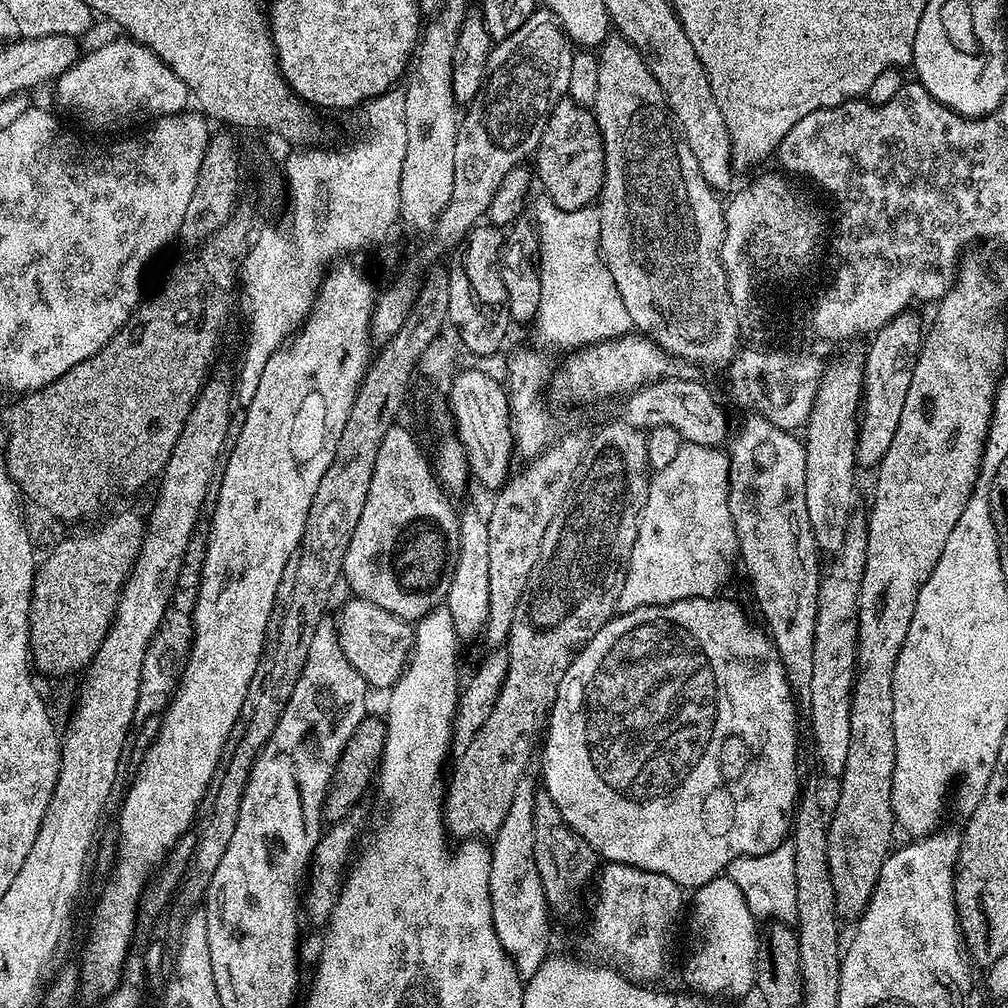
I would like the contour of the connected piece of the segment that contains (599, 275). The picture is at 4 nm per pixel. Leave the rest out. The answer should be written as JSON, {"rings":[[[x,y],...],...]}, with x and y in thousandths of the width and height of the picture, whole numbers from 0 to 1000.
{"rings":[[[536,196],[532,202],[530,213],[532,231],[536,233],[534,265],[538,280],[538,300],[532,309],[530,326],[544,341],[553,341],[561,347],[576,346],[580,342],[597,342],[600,338],[611,337],[614,333],[622,333],[628,328],[625,312],[621,312],[621,303],[617,300],[617,292],[613,292],[613,284],[609,284],[609,276],[599,263],[595,253],[595,207],[584,204],[577,208],[558,208],[550,204],[543,196]]]}

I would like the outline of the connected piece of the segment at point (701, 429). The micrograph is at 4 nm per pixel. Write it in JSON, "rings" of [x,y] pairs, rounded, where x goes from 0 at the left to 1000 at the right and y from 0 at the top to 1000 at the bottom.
{"rings":[[[660,375],[643,381],[637,387],[627,390],[618,398],[618,416],[630,425],[646,427],[665,423],[673,427],[676,438],[701,444],[714,444],[723,436],[722,417],[716,406],[710,402],[705,389],[690,377],[667,377]]]}

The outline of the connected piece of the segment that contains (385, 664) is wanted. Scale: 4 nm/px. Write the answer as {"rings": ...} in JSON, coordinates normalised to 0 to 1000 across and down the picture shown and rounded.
{"rings":[[[345,593],[332,616],[339,647],[343,653],[347,653],[347,661],[351,661],[351,665],[355,665],[355,669],[359,669],[359,673],[370,684],[388,684],[397,674],[397,668],[409,649],[410,620],[387,609],[387,605],[379,605],[379,601],[371,601],[371,597],[356,593]]]}

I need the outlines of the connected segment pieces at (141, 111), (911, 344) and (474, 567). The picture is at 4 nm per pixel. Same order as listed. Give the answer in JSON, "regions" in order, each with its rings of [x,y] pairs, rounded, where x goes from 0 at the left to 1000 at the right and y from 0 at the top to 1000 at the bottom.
{"regions":[[[[130,38],[119,39],[123,40],[111,40],[108,44],[93,49],[88,56],[80,55],[77,61],[55,80],[56,103],[61,107],[59,110],[68,111],[73,118],[80,119],[99,131],[127,127],[130,123],[142,124],[144,121],[163,115],[174,115],[176,111],[184,110],[188,103],[188,92],[181,77],[177,77],[177,73],[173,73],[173,69],[169,69],[169,65],[165,65],[165,62],[161,62],[161,58],[154,56],[144,44],[137,44]]],[[[902,308],[889,313],[879,323],[875,323],[863,337],[861,349],[857,354],[857,388],[853,399],[853,412],[849,426],[849,459],[854,465],[868,465],[875,458],[879,446],[883,446],[883,438],[887,438],[887,427],[891,427],[891,415],[895,415],[895,402],[899,399],[899,387],[903,387],[903,375],[907,375],[907,363],[913,350],[915,325],[908,309]]],[[[470,505],[455,509],[454,558],[450,562],[450,573],[446,577],[442,602],[450,613],[450,625],[457,636],[464,637],[467,631],[475,632],[484,618],[486,609],[486,530],[484,517]]]]}

